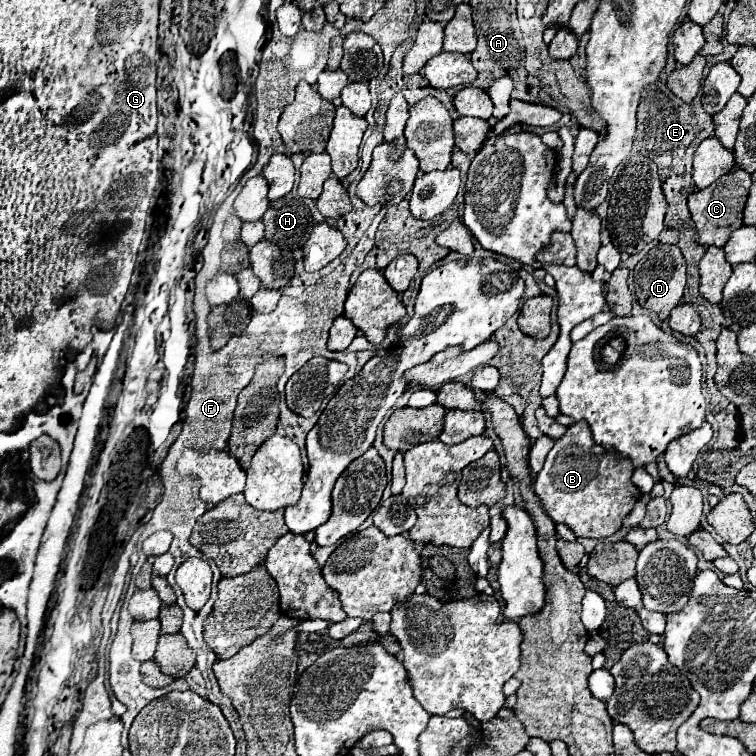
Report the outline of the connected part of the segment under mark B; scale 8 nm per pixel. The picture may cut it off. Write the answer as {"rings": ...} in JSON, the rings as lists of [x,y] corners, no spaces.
{"rings":[[[576,421],[550,449],[544,469],[536,475],[534,491],[540,497],[546,513],[568,525],[576,537],[608,537],[622,527],[622,519],[634,509],[640,491],[630,481],[632,461],[618,457],[614,451],[598,445],[592,439],[590,425]]]}

